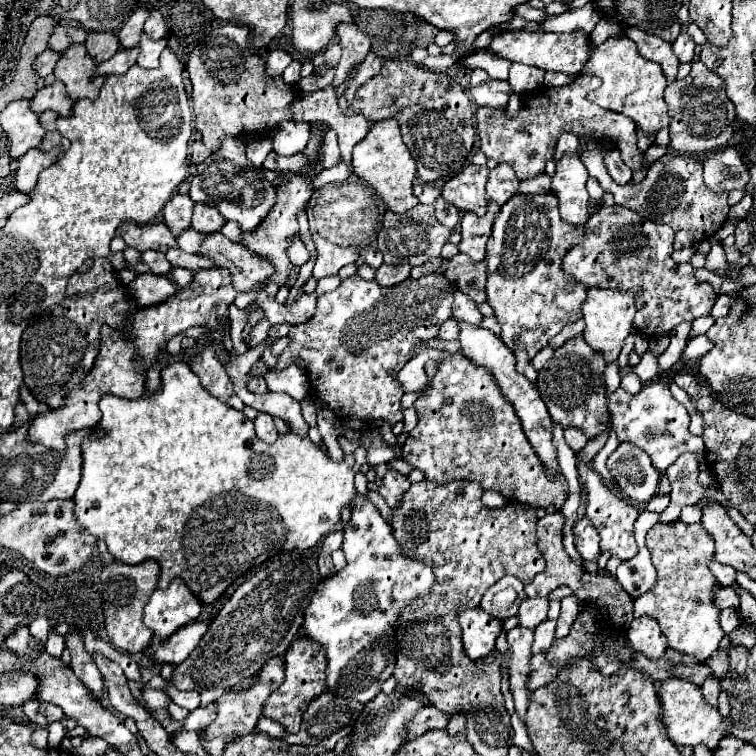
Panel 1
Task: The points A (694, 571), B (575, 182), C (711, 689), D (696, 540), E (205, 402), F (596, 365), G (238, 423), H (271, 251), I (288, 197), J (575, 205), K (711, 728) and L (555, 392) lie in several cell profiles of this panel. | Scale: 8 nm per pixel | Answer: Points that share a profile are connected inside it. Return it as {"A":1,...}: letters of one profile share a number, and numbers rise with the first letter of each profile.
{"A":1,"B":2,"C":3,"D":1,"E":4,"F":5,"G":4,"H":6,"I":6,"J":2,"K":7,"L":5}

